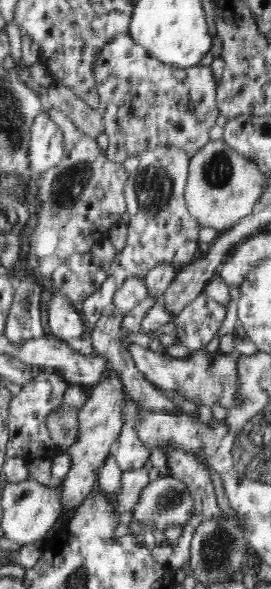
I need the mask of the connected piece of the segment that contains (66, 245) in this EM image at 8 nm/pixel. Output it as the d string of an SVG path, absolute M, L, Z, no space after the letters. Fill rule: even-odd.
M48 107L47 113L53 119L64 136L63 156L61 160L40 175L33 176L36 181L38 190L38 200L40 205L35 210L38 221L36 227L32 230L29 238L30 250L26 264L30 266L31 272L39 275L41 278L49 278L52 272L64 262L69 255L73 253L85 253L95 242L101 242L107 239L109 230L119 224L121 215L126 211L126 200L124 197L125 181L128 173L125 171L123 164L111 162L106 153L99 145L96 138L81 133L73 121L68 119L57 109Z

